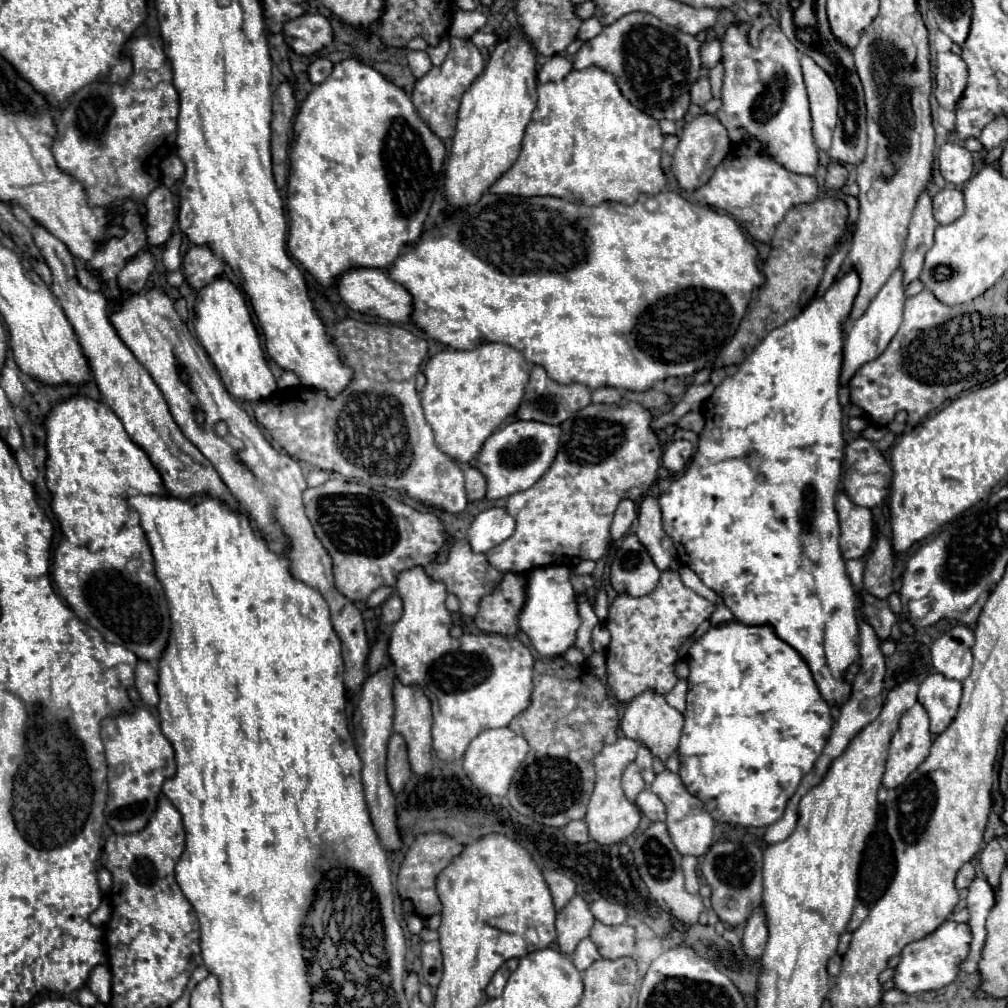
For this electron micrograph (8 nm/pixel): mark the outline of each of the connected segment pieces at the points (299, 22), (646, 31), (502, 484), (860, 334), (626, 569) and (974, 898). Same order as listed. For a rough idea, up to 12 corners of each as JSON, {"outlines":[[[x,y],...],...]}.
{"outlines":[[[302,15],[284,23],[298,55],[314,55],[332,43],[324,15]],[[650,13],[574,55],[654,119],[682,119],[702,41]],[[512,419],[476,457],[486,499],[532,487],[560,427]],[[896,269],[844,341],[840,383],[880,357],[904,307]],[[628,533],[614,551],[610,583],[618,593],[654,591],[660,571]],[[984,877],[968,887],[972,943],[962,973],[976,973],[994,891]]]}

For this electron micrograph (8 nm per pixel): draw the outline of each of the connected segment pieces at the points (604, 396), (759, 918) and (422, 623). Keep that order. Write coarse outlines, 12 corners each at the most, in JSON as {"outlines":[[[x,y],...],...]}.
{"outlines":[[[616,387],[592,391],[594,403],[618,403],[622,393]],[[756,911],[744,927],[746,957],[760,959],[768,929],[764,913]],[[398,575],[388,655],[432,699],[432,745],[462,759],[532,697],[520,639],[450,637],[446,585]]]}

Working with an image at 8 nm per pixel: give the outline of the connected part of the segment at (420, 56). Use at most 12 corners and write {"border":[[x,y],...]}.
{"border":[[408,51],[414,77],[424,77],[432,67],[426,51]]}

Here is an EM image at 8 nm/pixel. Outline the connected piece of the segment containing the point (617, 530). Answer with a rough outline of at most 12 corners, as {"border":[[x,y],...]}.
{"border":[[630,499],[620,501],[614,521],[612,539],[632,527],[638,517],[636,503]]}

